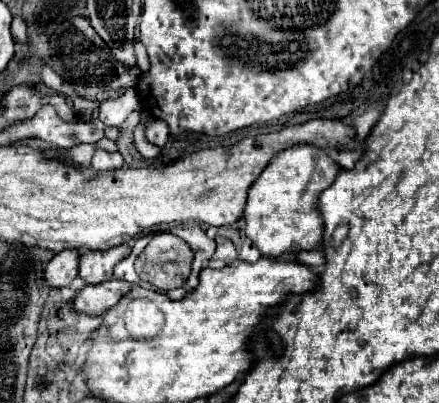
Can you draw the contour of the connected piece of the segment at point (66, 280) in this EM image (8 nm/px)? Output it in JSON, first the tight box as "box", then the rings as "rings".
{"box":[46,250,80,288],"rings":[[[62,250],[58,252],[46,266],[46,282],[54,288],[70,286],[70,282],[78,276],[78,258],[80,250]]]}

